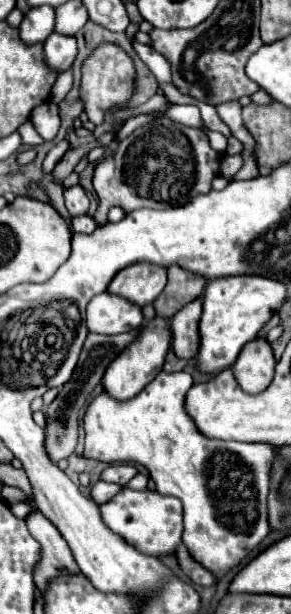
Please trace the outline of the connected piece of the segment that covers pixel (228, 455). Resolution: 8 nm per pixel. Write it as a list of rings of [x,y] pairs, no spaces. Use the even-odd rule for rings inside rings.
[[[159,372],[157,378],[147,384],[137,396],[129,398],[129,400],[115,400],[107,394],[99,394],[91,400],[87,412],[85,412],[85,418],[83,418],[83,428],[85,428],[85,456],[87,458],[93,458],[93,460],[99,460],[99,462],[139,462],[143,464],[153,482],[157,484],[157,492],[159,494],[167,494],[167,496],[175,496],[183,502],[183,510],[185,510],[185,530],[183,530],[183,544],[187,546],[191,558],[195,562],[199,562],[203,568],[207,568],[217,580],[221,580],[227,572],[231,572],[235,566],[241,564],[241,560],[261,544],[261,540],[269,534],[269,524],[267,524],[267,492],[269,492],[269,468],[271,468],[271,460],[275,456],[275,448],[269,446],[269,444],[241,444],[241,442],[221,442],[221,440],[205,440],[205,436],[201,436],[193,424],[193,420],[185,414],[183,406],[185,406],[185,394],[187,390],[193,386],[193,378],[191,374],[187,372]]]

